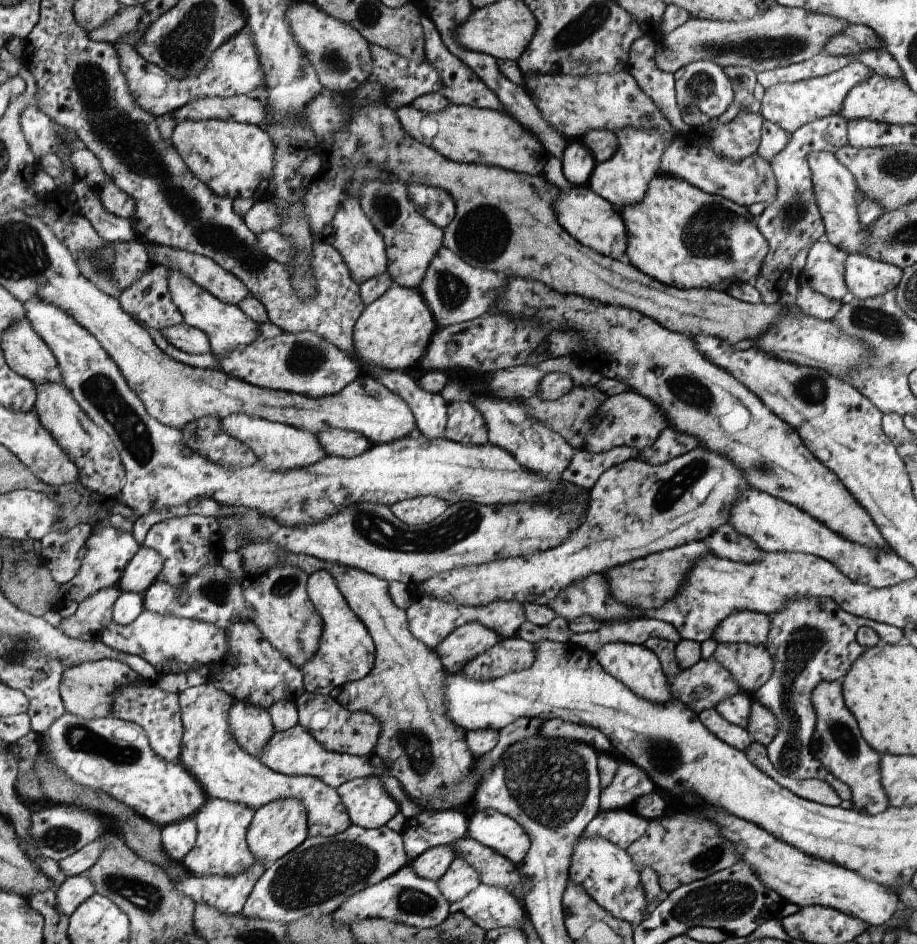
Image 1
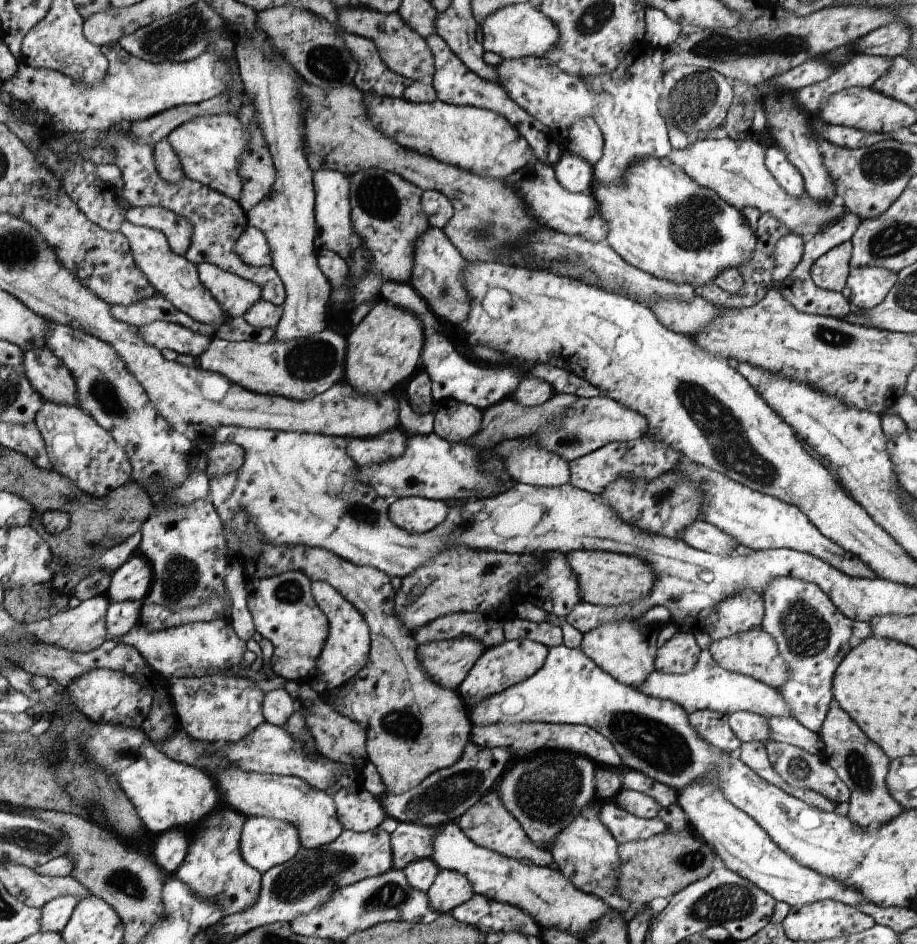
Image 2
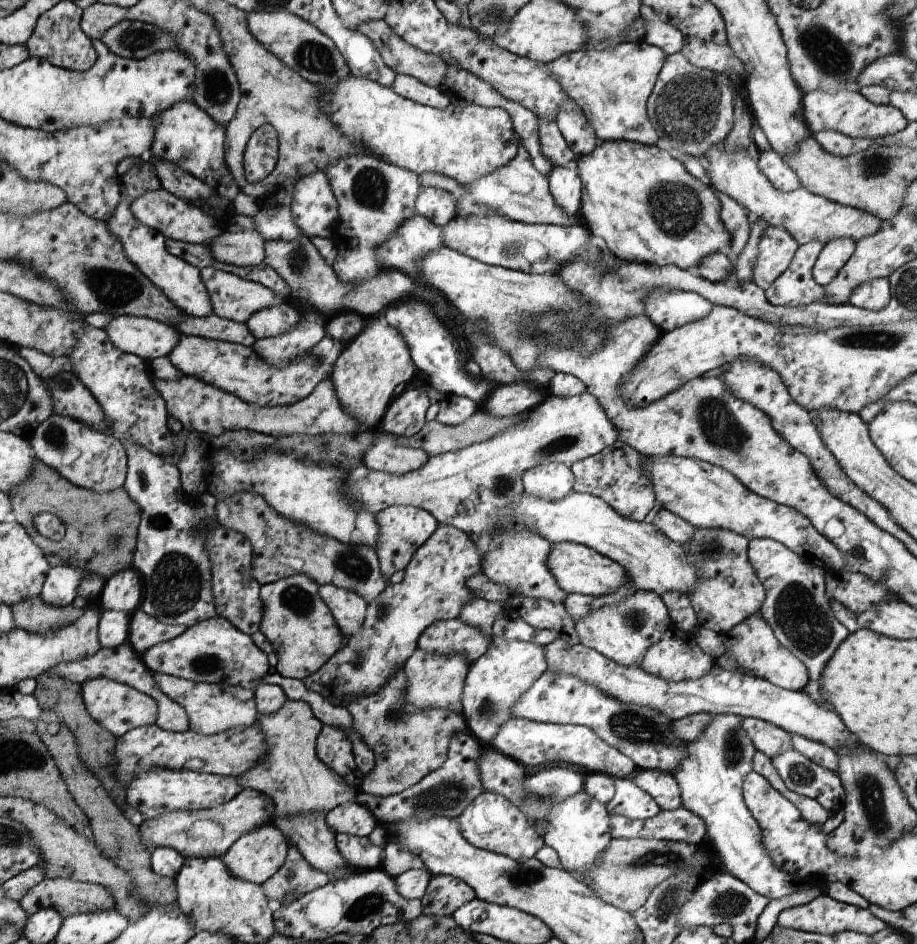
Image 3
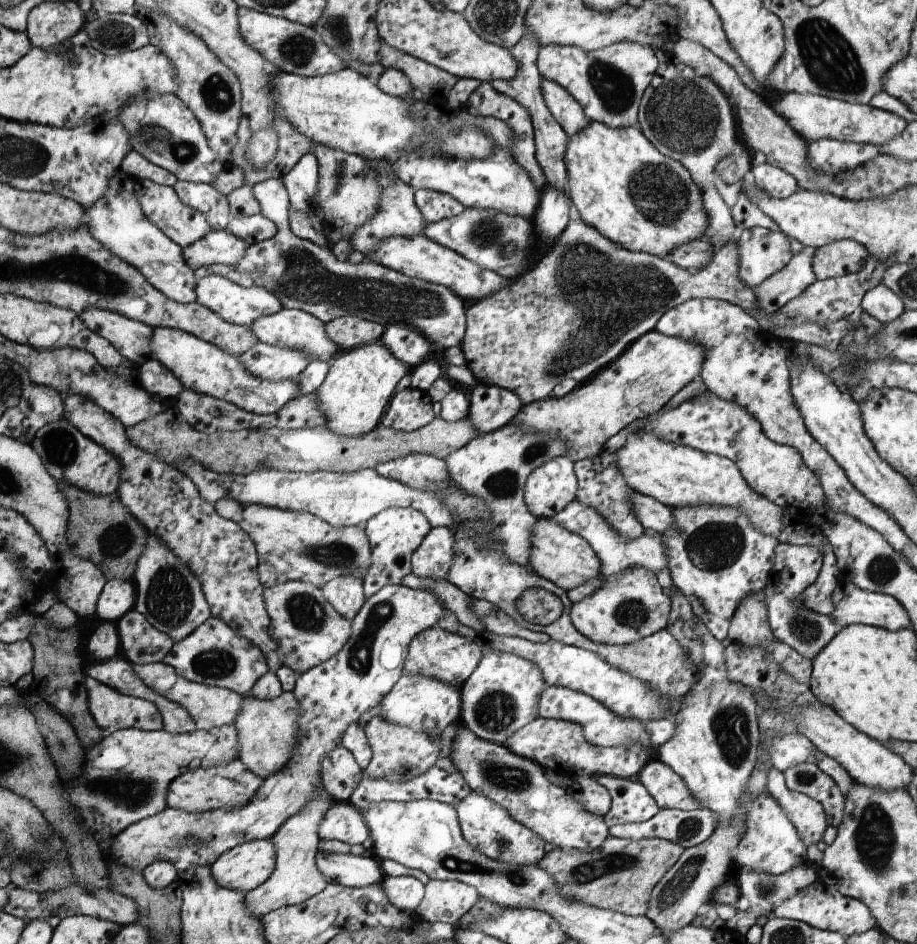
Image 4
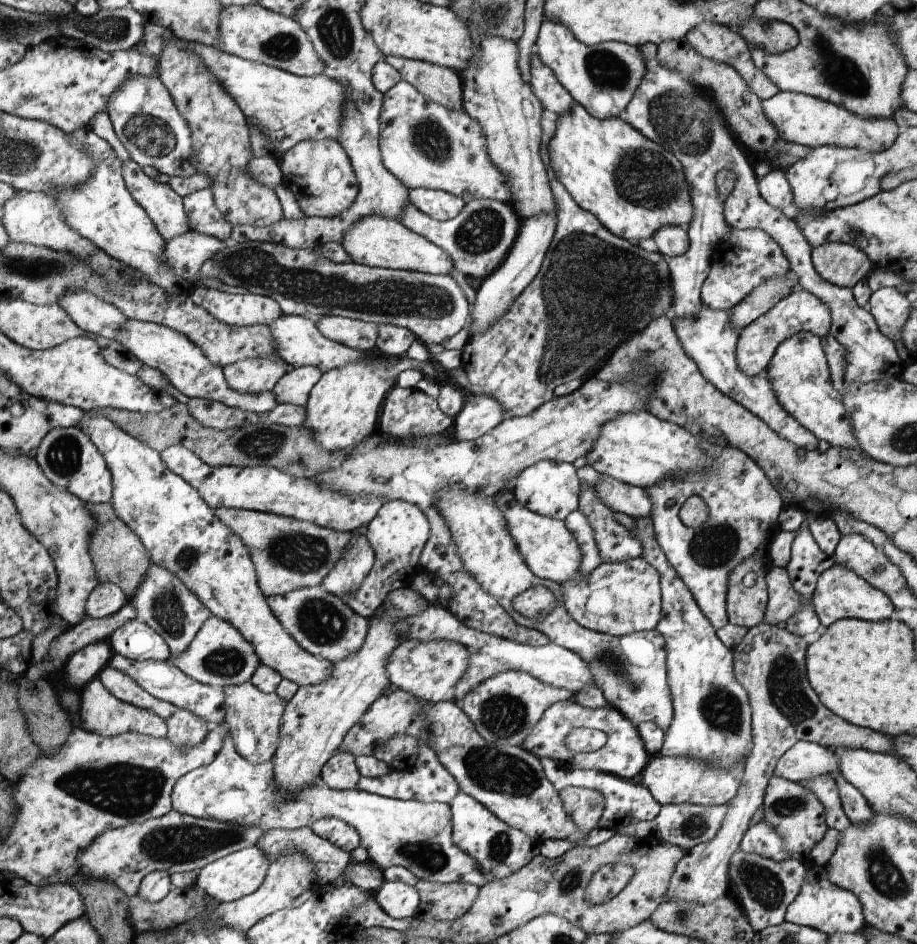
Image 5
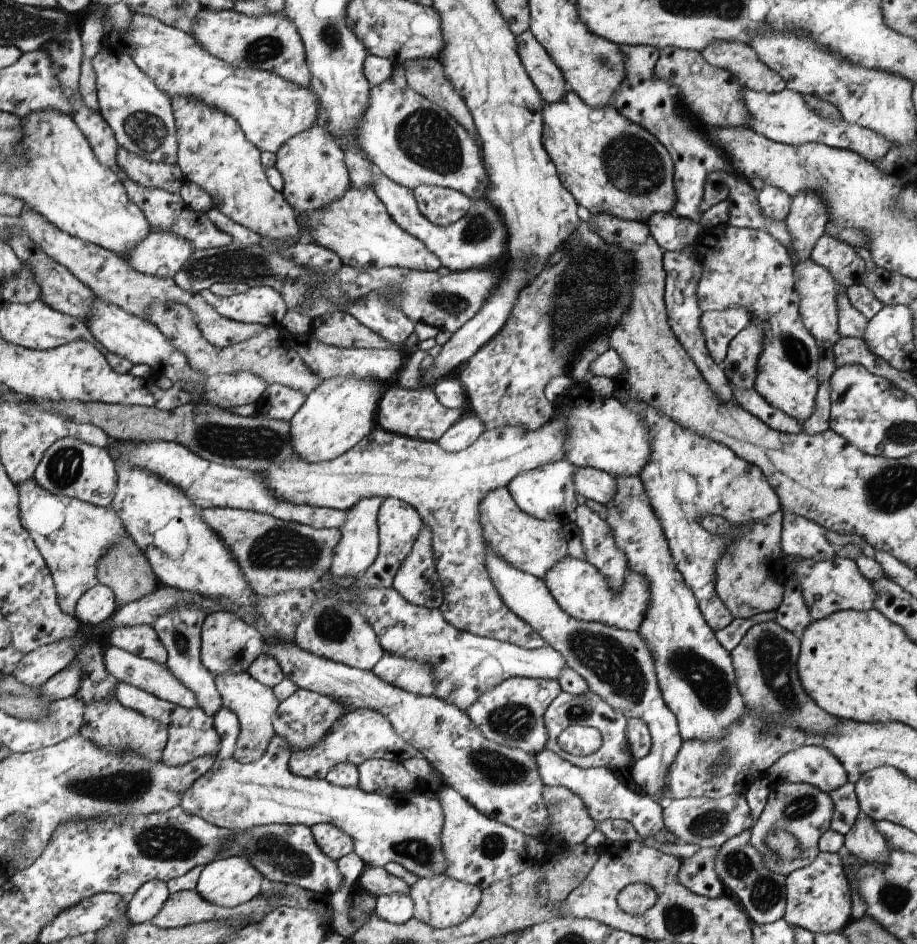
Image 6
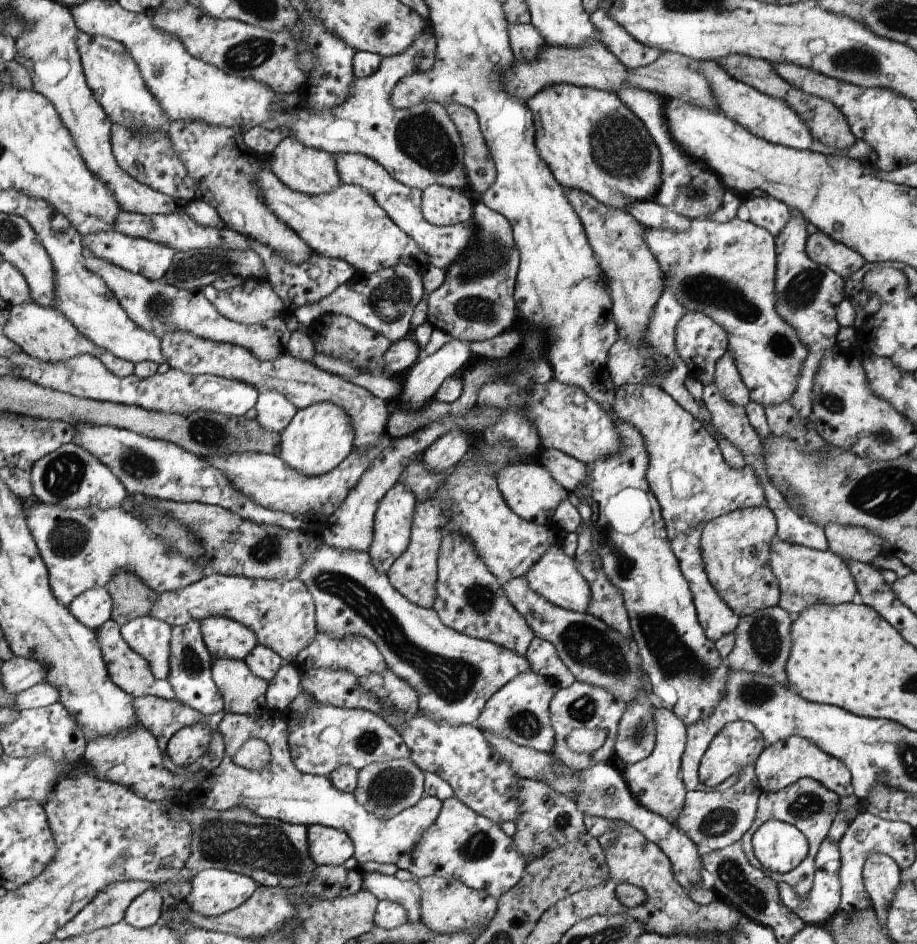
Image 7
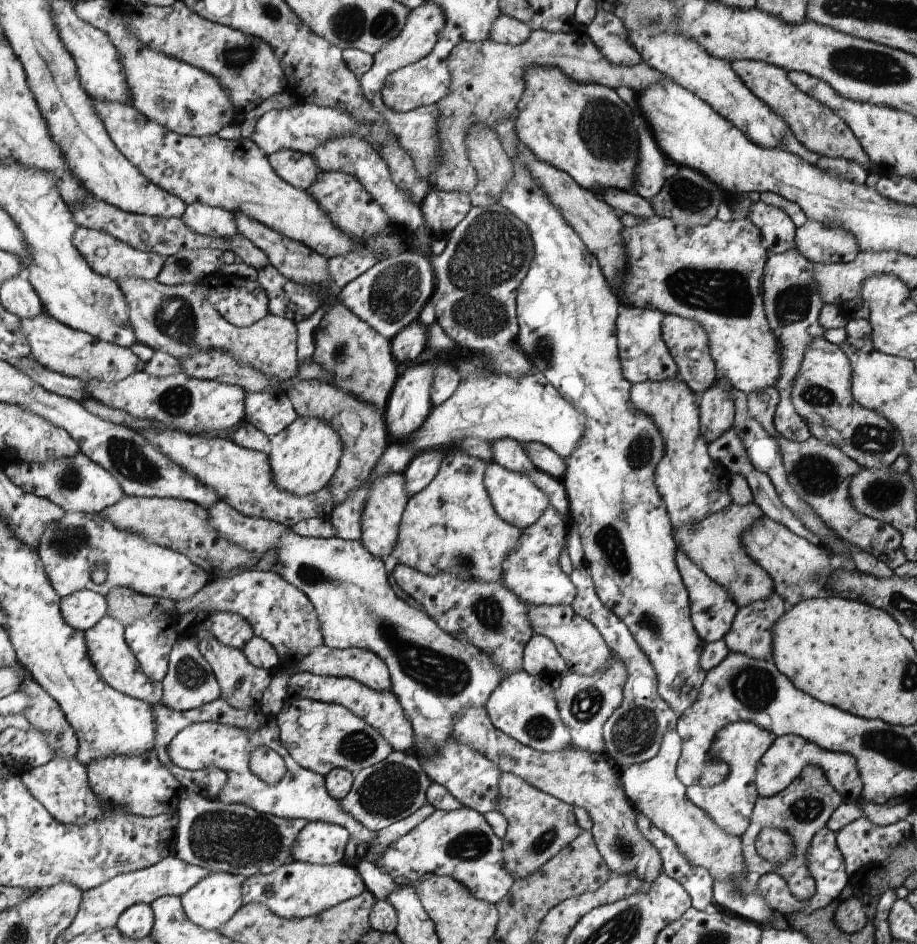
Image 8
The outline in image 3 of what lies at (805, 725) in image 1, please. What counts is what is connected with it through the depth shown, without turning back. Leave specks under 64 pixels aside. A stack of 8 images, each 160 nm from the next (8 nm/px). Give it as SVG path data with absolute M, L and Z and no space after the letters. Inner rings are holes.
M773 539L749 540L747 556L764 586L765 596L760 606L760 616L765 619L775 638L808 670L807 682L801 692L818 705L832 709L820 695L821 671L837 645L849 632L835 620L831 612L824 588L823 569L808 563L784 544ZM794 749L770 761L787 790L816 800L829 815L842 810L844 790L834 772L811 762Z

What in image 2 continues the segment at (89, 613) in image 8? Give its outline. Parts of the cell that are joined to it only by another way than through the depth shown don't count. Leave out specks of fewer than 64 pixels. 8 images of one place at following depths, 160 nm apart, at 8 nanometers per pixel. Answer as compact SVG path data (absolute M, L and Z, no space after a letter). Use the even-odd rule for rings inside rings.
M138 553L131 555L110 574L107 593L109 602L143 601L151 588L152 573L147 560Z

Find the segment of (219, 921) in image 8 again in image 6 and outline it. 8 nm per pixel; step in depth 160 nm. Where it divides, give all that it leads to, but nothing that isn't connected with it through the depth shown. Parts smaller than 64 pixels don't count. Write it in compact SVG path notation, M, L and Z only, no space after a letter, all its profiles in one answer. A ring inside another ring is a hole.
M229 857L202 866L197 894L218 907L234 907L260 893L262 876L243 858Z

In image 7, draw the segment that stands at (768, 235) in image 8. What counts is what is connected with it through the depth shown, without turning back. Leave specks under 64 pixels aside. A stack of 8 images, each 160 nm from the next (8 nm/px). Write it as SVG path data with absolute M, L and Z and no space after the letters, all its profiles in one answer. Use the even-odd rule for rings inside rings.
M770 195L745 197L744 205L747 207L747 214L749 214L748 221L767 230L773 238L776 238L791 217L790 208Z

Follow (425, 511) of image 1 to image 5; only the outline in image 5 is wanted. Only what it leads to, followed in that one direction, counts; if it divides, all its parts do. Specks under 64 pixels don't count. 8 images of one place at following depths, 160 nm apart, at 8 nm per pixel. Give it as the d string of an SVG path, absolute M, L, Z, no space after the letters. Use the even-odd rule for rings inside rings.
M399 499L385 501L376 516L368 522L365 532L375 554L372 570L352 596L345 595L343 601L357 614L369 619L392 591L409 588L420 570L420 552L428 541L430 532L427 516L418 507Z

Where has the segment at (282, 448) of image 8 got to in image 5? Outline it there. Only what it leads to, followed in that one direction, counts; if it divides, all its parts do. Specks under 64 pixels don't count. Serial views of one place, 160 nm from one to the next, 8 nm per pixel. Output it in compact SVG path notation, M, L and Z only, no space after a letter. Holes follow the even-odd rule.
M407 355L398 358L363 358L338 369L321 373L319 380L311 387L304 404L304 424L312 434L312 440L326 451L341 451L359 445L371 435L379 406L391 392L395 376L402 370L418 369L432 379L435 375L432 362L419 362Z

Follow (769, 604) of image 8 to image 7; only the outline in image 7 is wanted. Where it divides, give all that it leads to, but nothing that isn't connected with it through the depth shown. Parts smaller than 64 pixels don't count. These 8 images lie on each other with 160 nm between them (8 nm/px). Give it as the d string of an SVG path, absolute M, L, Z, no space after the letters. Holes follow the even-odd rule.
M777 605L738 617L738 623L732 630L733 648L726 656L728 668L762 674L774 678L778 683L787 687L784 664L790 647L789 627L791 621L792 616Z

